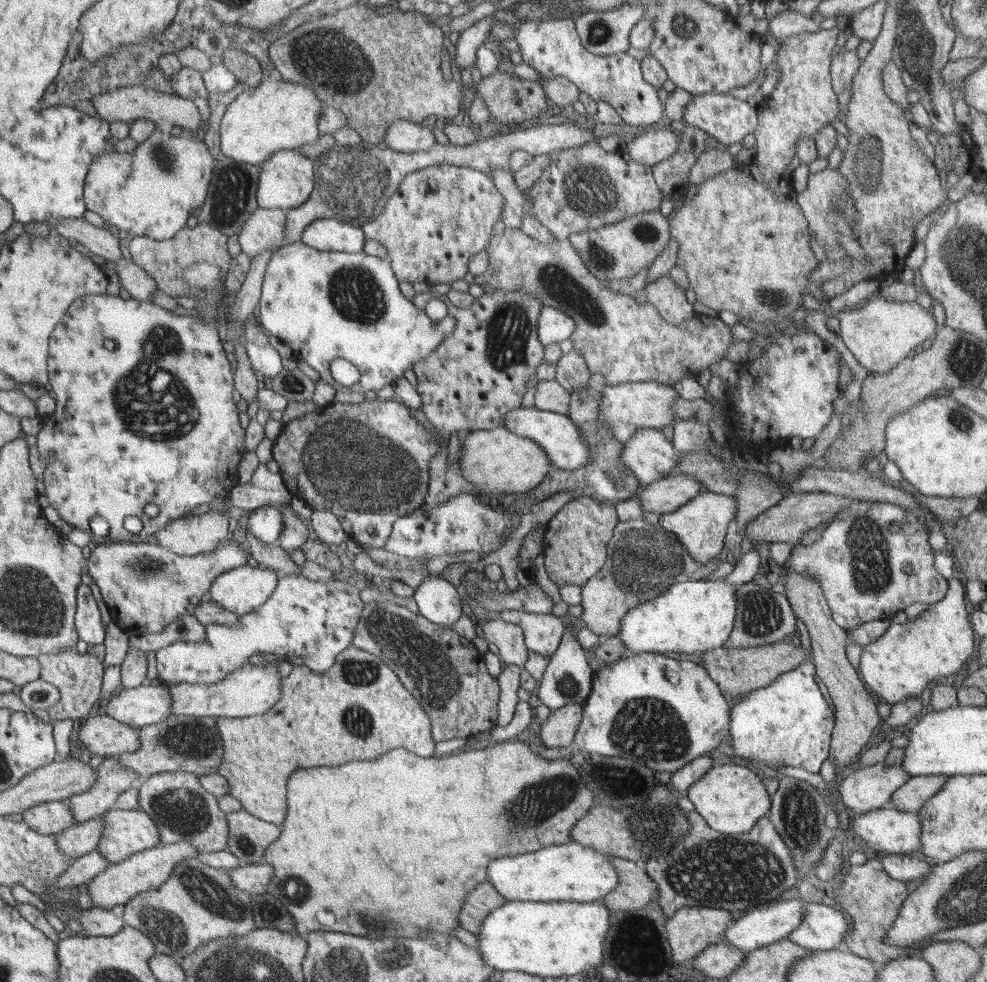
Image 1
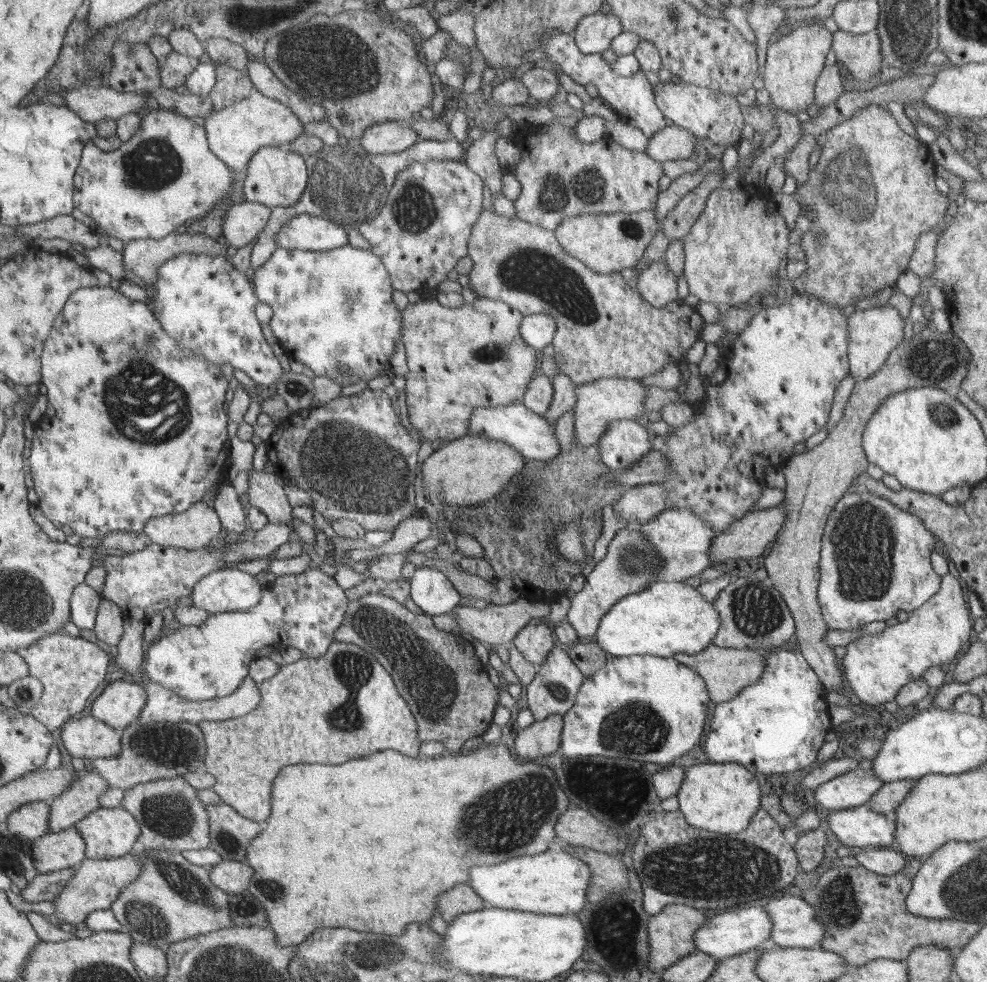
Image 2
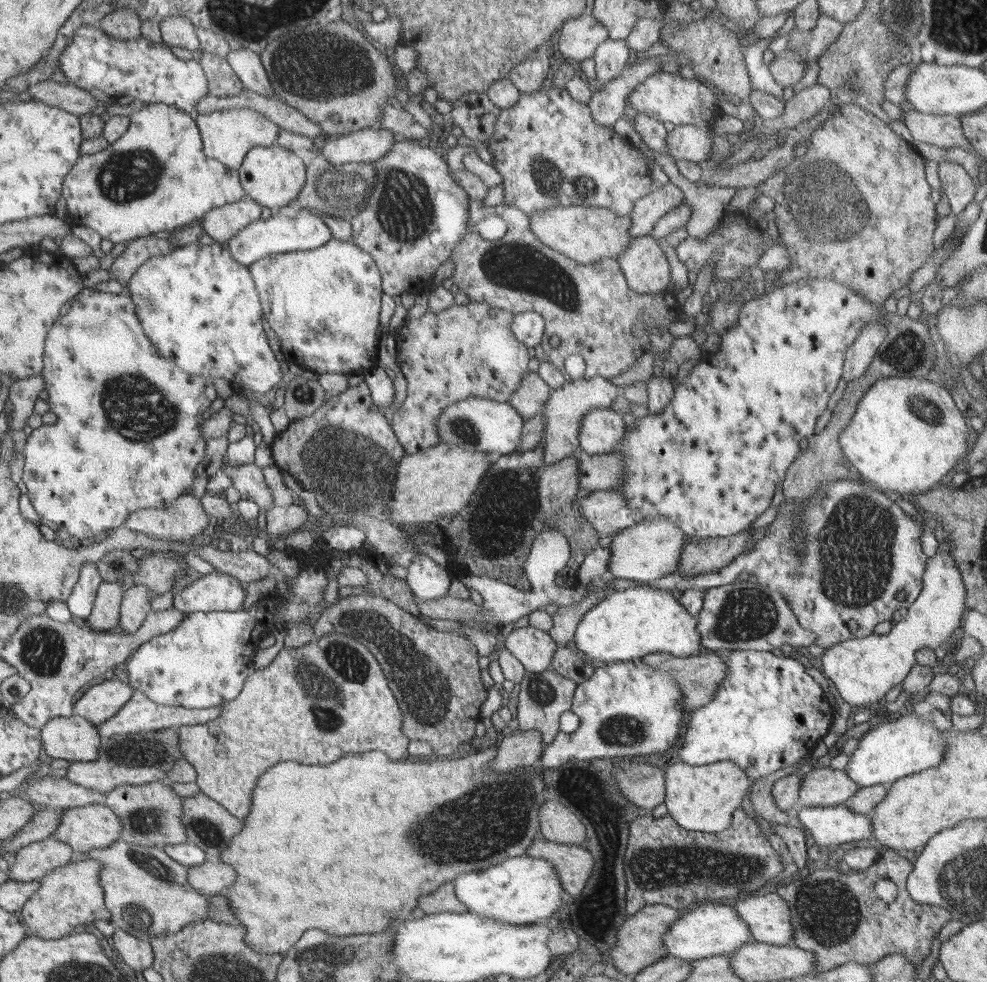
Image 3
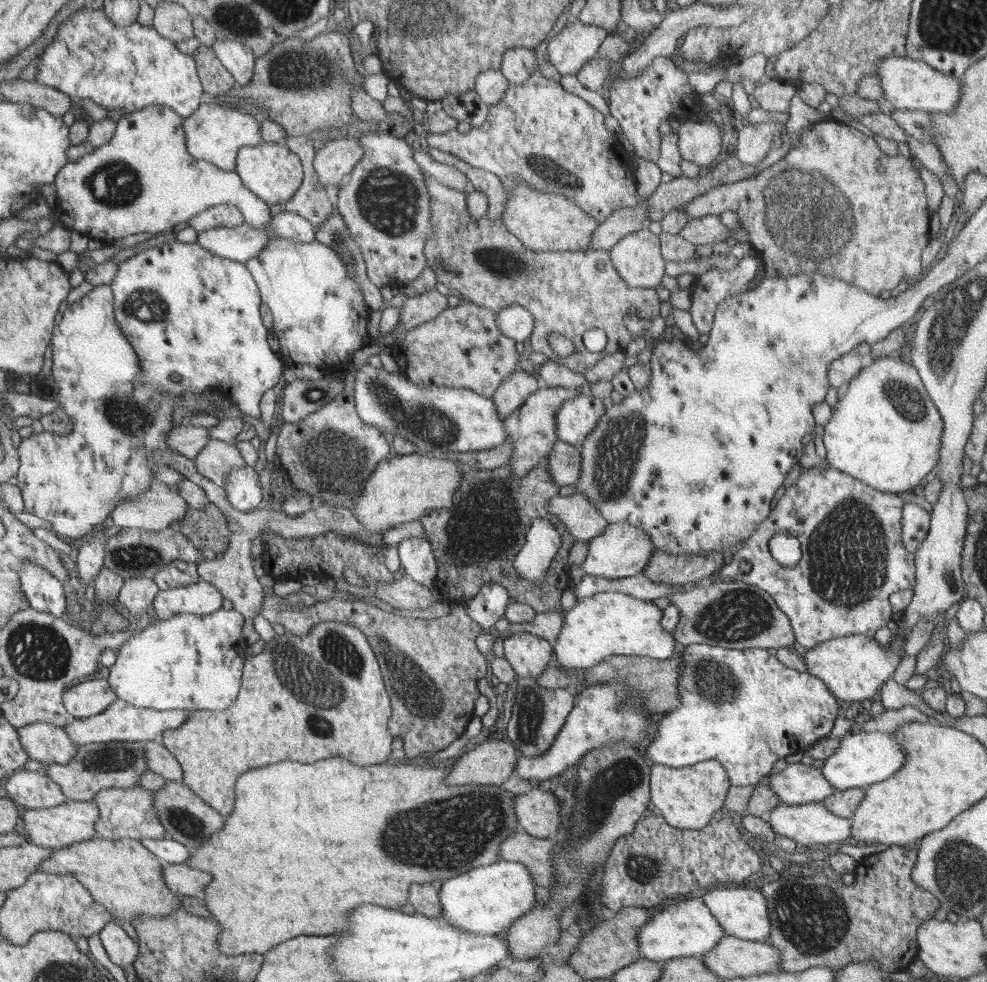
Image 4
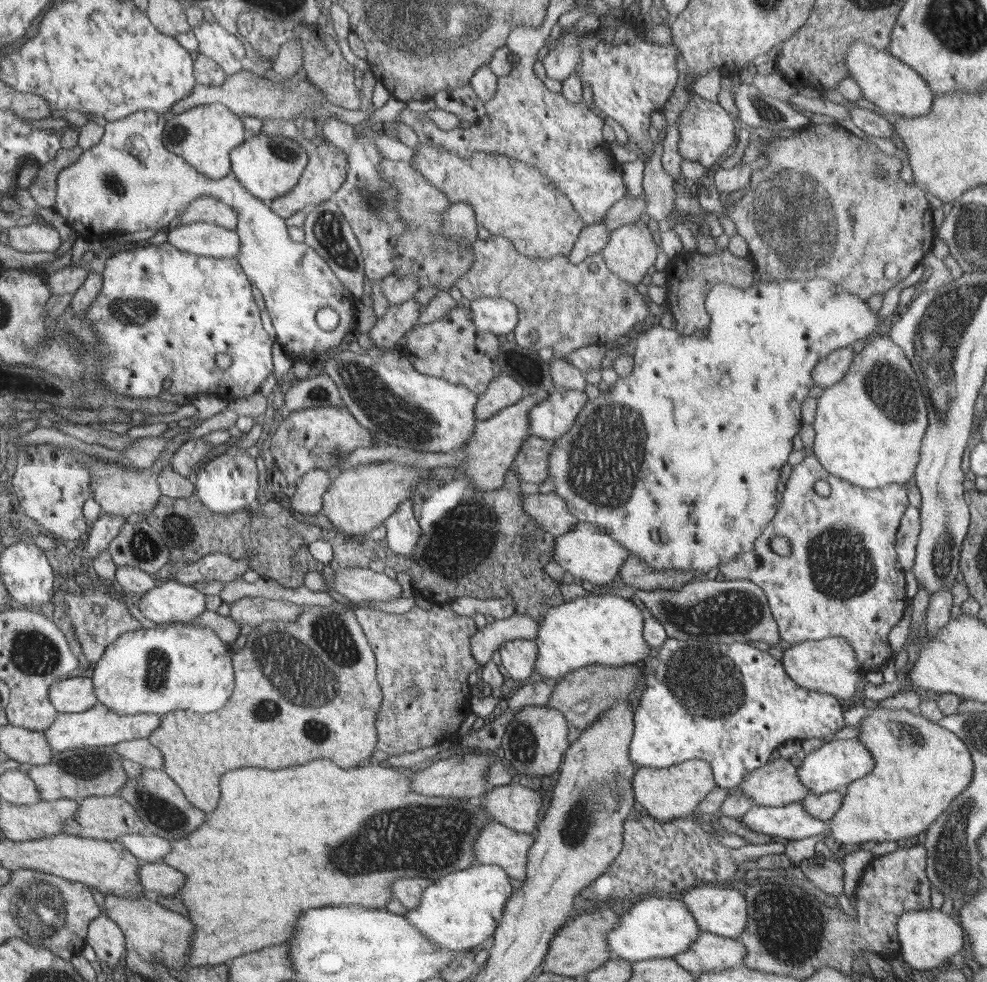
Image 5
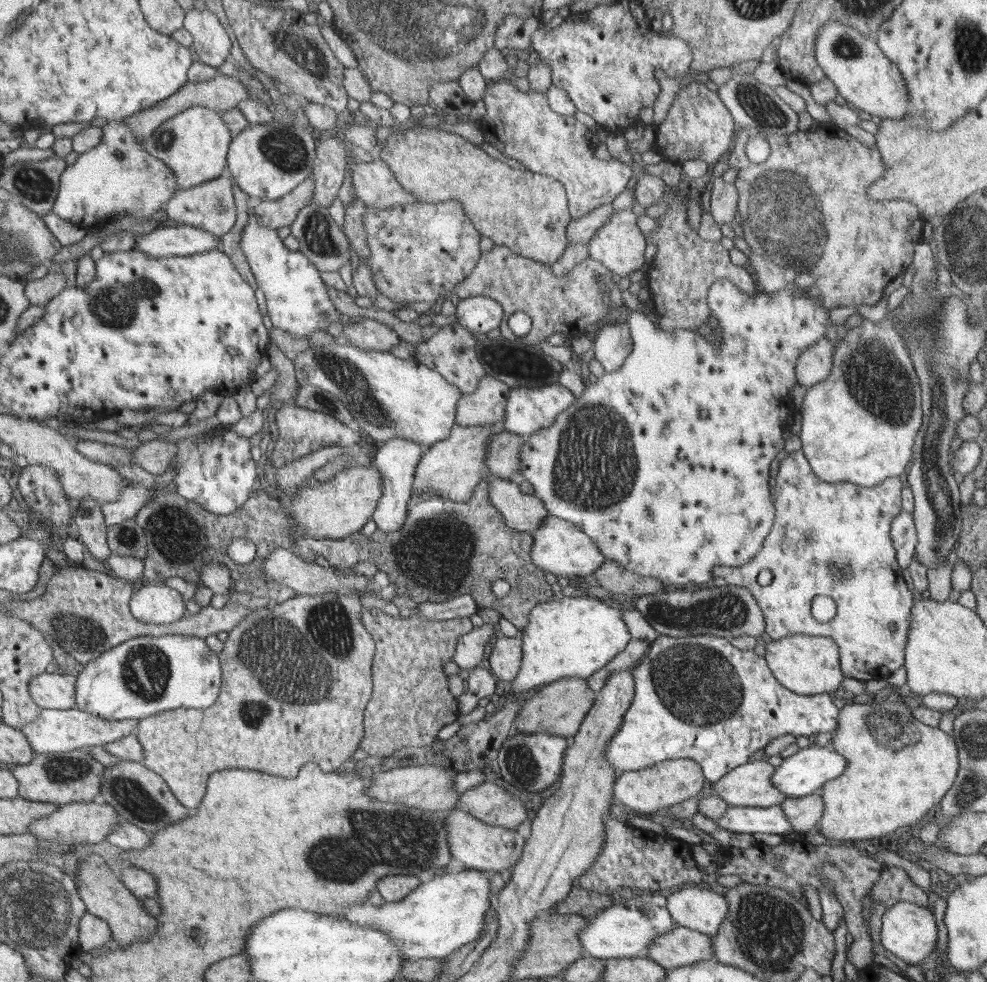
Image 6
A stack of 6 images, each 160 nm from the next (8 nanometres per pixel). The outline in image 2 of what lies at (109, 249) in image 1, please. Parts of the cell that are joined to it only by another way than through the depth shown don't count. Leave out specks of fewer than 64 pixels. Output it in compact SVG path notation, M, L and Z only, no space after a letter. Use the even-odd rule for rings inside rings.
M61 215L36 224L19 225L19 236L28 238L62 238L74 244L82 244L84 248L96 248L104 242L84 223L74 216Z

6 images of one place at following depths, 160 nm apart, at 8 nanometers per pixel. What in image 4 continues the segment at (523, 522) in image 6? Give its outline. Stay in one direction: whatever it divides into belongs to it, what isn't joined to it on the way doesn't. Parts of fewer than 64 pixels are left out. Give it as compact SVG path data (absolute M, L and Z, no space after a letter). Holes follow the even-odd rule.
M582 493L566 497L557 495L549 500L546 510L548 517L557 516L565 524L567 531L581 541L600 536L610 523Z

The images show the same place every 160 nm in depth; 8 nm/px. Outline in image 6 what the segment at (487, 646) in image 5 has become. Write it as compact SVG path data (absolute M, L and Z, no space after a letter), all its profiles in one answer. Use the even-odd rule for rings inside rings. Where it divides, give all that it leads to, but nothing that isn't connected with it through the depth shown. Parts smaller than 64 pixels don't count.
M484 623L483 626L474 627L468 634L459 638L453 661L458 664L463 673L478 667L482 664L482 656L486 652L486 646L501 635L502 632L498 628L498 624Z

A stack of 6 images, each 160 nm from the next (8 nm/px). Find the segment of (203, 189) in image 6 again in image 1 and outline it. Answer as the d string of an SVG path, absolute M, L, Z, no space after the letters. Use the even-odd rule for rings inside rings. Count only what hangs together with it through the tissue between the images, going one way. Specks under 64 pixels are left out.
M258 207L239 232L239 243L244 254L254 258L261 252L283 246L287 210Z

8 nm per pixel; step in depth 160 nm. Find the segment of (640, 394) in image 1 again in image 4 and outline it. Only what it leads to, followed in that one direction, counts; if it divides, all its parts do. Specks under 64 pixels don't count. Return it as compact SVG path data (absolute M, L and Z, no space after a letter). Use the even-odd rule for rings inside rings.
M588 384L578 389L546 386L544 389L538 389L537 392L531 394L524 402L524 405L518 411L514 411L508 419L502 420L509 434L506 441L512 441L514 445L511 459L505 465L512 469L514 478L522 478L530 470L544 465L558 441L556 413L560 411L566 401L574 399L574 396L588 392L591 392Z

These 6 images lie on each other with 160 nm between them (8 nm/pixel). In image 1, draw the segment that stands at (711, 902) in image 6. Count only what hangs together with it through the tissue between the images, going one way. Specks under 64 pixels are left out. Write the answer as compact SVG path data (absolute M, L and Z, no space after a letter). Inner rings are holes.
M824 904L805 905L805 917L788 940L811 952L830 951L842 947L845 934L853 927L846 913Z

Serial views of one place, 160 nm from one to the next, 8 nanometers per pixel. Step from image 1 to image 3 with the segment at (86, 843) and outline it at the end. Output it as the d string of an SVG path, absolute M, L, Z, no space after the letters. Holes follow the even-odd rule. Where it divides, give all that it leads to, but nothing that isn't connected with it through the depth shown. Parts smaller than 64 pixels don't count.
M56 838L28 844L16 852L14 861L10 861L8 881L41 881L51 870L69 865L73 856L72 848Z

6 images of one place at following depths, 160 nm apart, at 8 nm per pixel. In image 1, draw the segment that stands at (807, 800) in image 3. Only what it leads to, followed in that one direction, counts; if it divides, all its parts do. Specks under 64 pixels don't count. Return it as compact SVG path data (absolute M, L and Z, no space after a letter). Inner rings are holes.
M878 761L858 769L842 782L836 782L840 800L853 814L887 808L891 796L911 778L903 764L887 765Z

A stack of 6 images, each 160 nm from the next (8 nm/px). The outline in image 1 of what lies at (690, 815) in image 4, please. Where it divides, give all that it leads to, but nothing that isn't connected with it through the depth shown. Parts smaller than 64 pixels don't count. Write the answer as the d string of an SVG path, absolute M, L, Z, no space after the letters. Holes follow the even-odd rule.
M721 765L711 768L705 776L688 789L688 798L695 810L712 830L722 830L722 834L745 834L758 819L769 815L770 796L759 775L748 767Z

